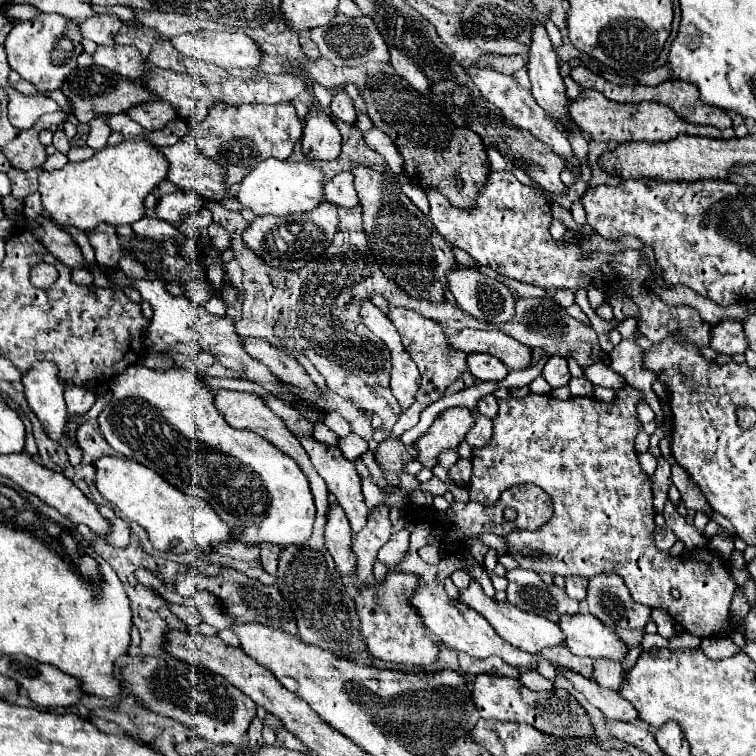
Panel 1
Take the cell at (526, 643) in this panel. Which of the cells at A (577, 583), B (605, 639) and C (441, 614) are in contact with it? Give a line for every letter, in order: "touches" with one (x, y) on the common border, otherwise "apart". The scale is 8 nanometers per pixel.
A: apart
B: touches (562, 632)
C: touches (493, 629)

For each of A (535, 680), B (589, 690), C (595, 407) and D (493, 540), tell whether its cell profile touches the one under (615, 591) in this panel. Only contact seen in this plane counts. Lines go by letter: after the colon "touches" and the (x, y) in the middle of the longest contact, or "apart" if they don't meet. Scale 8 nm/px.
A: apart
B: apart
C: touches (625, 586)
D: apart

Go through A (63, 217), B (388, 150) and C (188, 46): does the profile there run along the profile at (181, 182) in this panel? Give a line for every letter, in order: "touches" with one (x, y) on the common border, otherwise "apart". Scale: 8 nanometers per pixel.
A: touches (165, 160)
B: apart
C: apart

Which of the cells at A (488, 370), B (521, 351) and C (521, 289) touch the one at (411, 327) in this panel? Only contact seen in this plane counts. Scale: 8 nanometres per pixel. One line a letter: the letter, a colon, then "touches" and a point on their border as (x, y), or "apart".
A: touches (465, 362)
B: touches (454, 348)
C: apart

